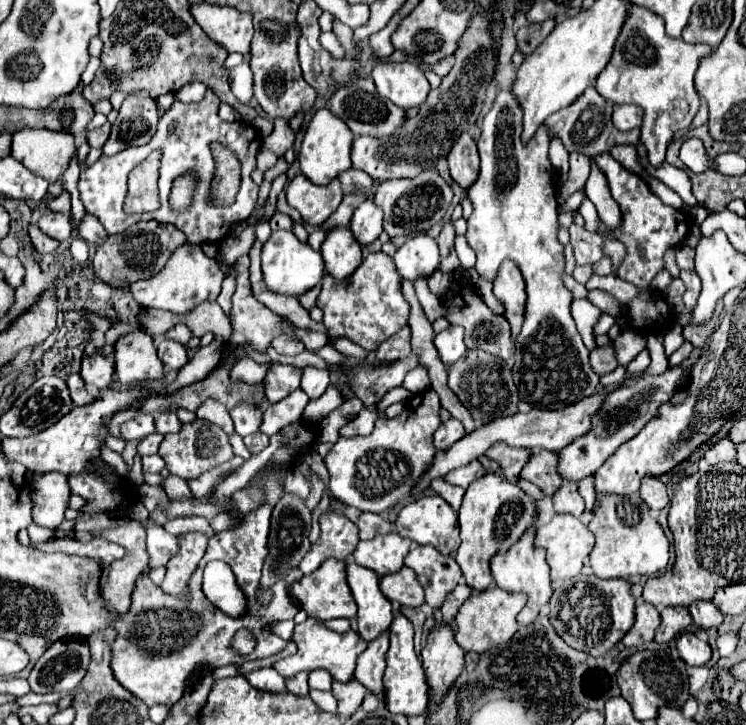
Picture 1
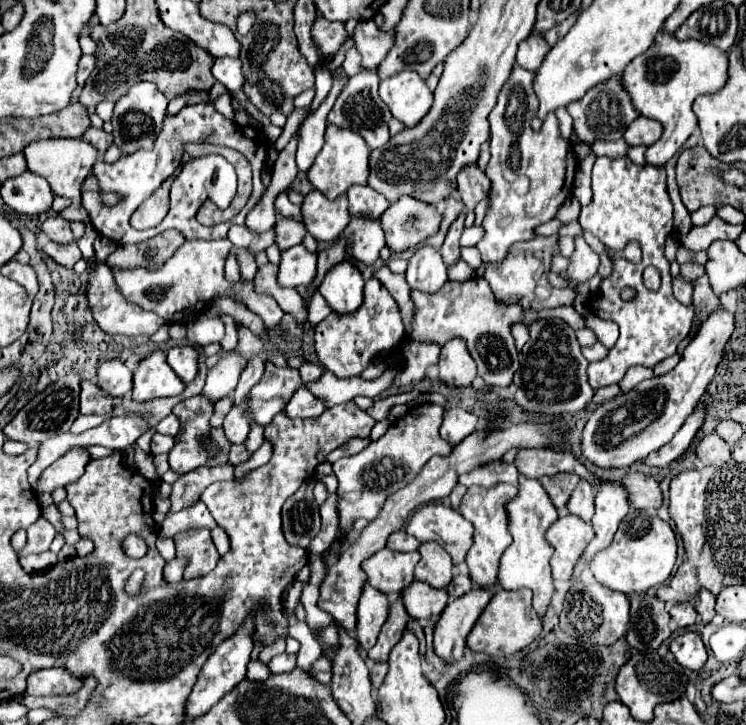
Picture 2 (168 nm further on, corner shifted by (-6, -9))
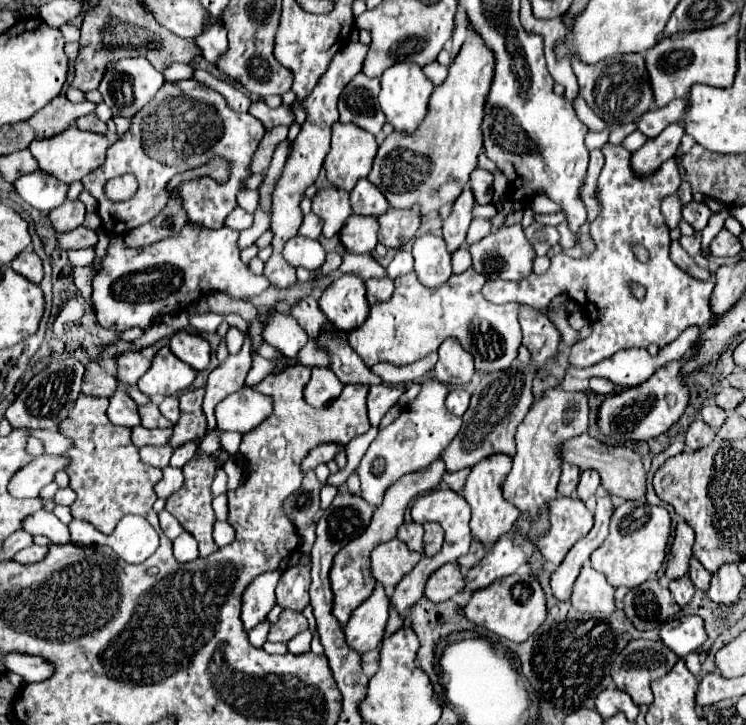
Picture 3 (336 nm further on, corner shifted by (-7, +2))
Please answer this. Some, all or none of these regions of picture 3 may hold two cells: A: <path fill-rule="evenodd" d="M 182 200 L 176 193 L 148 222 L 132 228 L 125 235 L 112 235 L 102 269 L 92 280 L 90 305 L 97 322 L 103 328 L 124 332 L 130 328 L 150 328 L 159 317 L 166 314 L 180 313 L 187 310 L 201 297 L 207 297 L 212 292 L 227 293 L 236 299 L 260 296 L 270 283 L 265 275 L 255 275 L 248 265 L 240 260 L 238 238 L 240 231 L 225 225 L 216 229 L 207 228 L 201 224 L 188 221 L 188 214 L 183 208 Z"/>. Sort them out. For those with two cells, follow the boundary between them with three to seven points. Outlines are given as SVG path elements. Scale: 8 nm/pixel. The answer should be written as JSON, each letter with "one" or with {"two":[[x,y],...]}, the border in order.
{"A":{"two":[[187,220],[179,231],[172,236],[141,247],[129,247],[123,242],[123,236]]}}

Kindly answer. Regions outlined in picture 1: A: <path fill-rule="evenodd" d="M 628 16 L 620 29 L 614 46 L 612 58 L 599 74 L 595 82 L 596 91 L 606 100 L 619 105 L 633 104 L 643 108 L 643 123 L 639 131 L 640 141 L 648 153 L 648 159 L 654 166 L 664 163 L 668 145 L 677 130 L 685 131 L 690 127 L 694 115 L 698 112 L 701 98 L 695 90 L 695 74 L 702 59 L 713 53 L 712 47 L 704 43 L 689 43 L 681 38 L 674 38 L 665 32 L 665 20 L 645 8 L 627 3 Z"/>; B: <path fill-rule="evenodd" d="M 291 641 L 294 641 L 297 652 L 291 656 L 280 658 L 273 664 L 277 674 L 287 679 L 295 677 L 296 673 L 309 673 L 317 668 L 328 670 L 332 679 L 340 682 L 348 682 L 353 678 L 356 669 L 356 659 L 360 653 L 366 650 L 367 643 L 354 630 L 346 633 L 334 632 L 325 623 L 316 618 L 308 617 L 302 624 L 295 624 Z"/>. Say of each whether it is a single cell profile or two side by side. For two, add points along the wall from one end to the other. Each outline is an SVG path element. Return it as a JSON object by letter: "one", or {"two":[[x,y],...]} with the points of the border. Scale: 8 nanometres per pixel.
{"A":"one","B":"one"}

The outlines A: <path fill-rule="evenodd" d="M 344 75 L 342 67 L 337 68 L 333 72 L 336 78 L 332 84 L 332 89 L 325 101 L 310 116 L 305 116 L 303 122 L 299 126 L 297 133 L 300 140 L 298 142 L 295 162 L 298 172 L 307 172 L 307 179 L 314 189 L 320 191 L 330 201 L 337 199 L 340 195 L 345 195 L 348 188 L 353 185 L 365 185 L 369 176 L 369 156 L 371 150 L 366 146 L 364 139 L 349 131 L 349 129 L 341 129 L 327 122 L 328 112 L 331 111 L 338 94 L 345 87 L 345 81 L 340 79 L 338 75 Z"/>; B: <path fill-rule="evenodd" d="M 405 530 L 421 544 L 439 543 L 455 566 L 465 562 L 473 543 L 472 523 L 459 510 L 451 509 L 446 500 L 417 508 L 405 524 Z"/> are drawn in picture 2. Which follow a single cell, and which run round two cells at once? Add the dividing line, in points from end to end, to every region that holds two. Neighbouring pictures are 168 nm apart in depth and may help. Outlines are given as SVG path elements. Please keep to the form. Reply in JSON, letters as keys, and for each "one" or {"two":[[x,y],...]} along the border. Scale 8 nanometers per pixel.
{"A":{"two":[[328,123],[323,134],[324,142],[315,159],[306,169],[307,171]]},"B":"one"}

